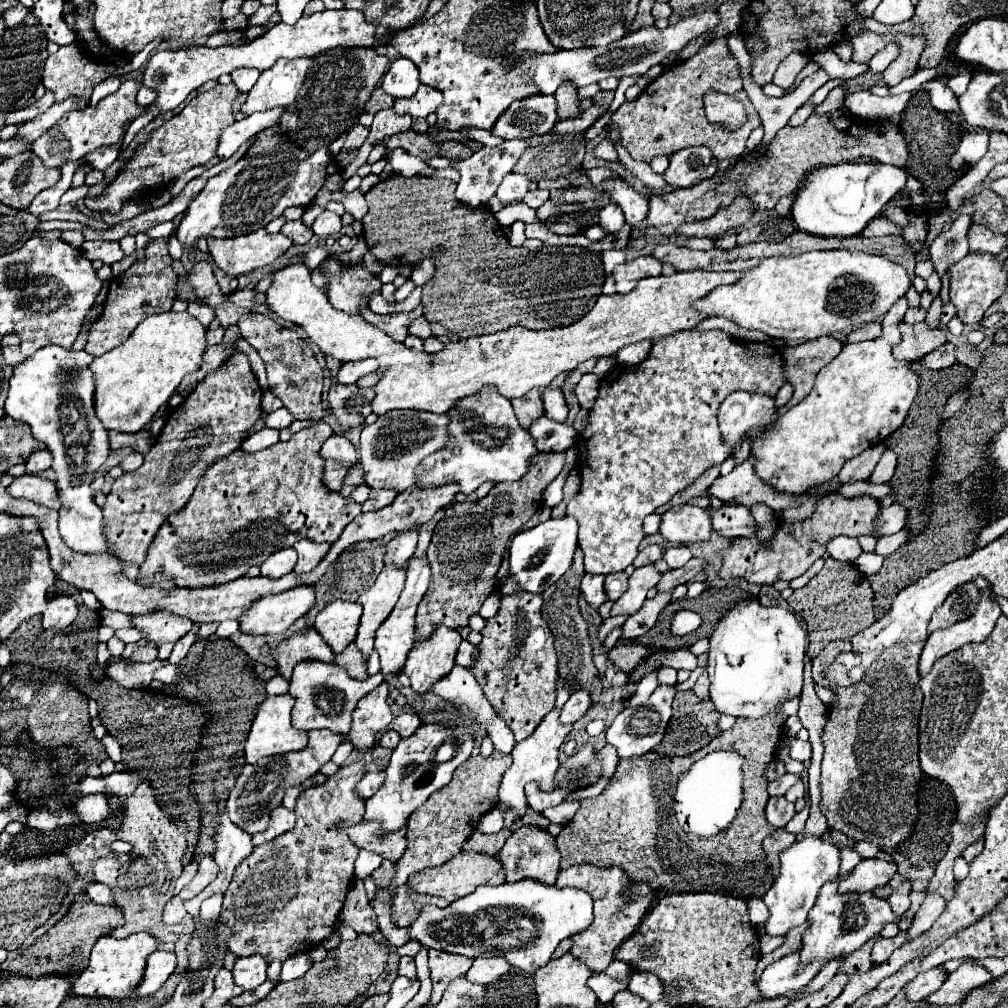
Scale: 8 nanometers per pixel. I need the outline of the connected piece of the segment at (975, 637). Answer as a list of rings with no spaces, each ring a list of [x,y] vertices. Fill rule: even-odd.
[[[987,585],[983,591],[979,591],[979,603],[971,617],[947,629],[937,629],[927,637],[919,661],[919,675],[923,677],[925,673],[929,673],[929,667],[933,665],[933,661],[937,661],[937,657],[943,657],[953,649],[959,649],[965,643],[985,641],[985,637],[993,631],[999,615],[1001,615],[999,603],[993,599],[991,585]]]

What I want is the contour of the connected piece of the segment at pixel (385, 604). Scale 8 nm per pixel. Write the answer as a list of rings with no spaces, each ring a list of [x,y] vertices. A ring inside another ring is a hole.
[[[393,565],[383,567],[373,587],[369,587],[363,595],[357,597],[357,603],[363,607],[363,615],[357,629],[355,645],[365,659],[369,659],[369,655],[373,653],[375,631],[397,603],[403,583],[405,583],[405,567],[401,569],[395,569]]]

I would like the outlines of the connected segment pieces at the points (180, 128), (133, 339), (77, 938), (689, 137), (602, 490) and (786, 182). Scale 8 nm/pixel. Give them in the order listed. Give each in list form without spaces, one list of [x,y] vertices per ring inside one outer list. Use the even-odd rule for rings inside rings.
[[[229,83],[229,85],[217,85],[207,93],[199,93],[197,97],[193,97],[179,115],[165,121],[159,129],[155,129],[155,133],[143,145],[139,145],[135,157],[127,161],[127,165],[119,171],[117,179],[103,191],[101,197],[85,199],[87,209],[95,209],[95,211],[107,209],[111,213],[117,213],[121,205],[127,199],[131,199],[131,195],[135,195],[139,189],[167,187],[173,179],[181,177],[191,167],[205,165],[207,161],[211,161],[217,155],[221,129],[235,123],[233,101],[237,99],[237,95],[239,95],[237,87]]]
[[[187,311],[161,313],[137,325],[131,337],[91,363],[95,379],[95,411],[105,429],[137,433],[169,401],[185,375],[203,363],[207,327]]]
[[[79,893],[73,897],[73,903],[65,917],[55,923],[45,935],[35,939],[35,943],[29,945],[29,949],[21,957],[15,957],[11,965],[7,965],[7,971],[25,973],[29,977],[37,977],[43,973],[67,973],[71,981],[75,981],[77,975],[85,969],[85,965],[89,965],[89,951],[95,941],[103,935],[109,935],[109,931],[119,925],[123,925],[123,913],[119,911],[119,907],[93,903],[85,893]]]
[[[729,35],[715,37],[705,43],[693,57],[673,65],[653,79],[635,101],[625,101],[611,117],[611,125],[621,129],[621,143],[633,159],[651,161],[655,155],[671,155],[683,147],[705,145],[717,159],[737,161],[745,153],[745,141],[753,129],[761,125],[757,111],[751,107],[743,89],[741,67],[729,51]],[[709,89],[717,89],[735,97],[747,109],[747,121],[729,133],[717,133],[717,123],[711,123],[703,109],[703,97]]]
[[[681,331],[677,335],[671,337],[663,337],[659,339],[649,357],[645,361],[641,361],[639,365],[633,367],[615,367],[613,371],[609,371],[603,379],[601,379],[601,387],[599,387],[599,397],[589,413],[589,425],[583,429],[583,433],[579,433],[577,437],[577,471],[581,475],[581,489],[579,493],[567,503],[567,515],[577,519],[579,523],[579,547],[585,553],[585,571],[589,573],[601,573],[601,575],[609,575],[609,573],[617,573],[617,571],[625,571],[625,567],[629,567],[633,563],[633,559],[639,553],[639,543],[645,537],[643,533],[643,519],[655,511],[655,507],[667,503],[677,491],[685,489],[697,475],[701,475],[701,471],[705,471],[707,467],[721,463],[725,459],[725,449],[721,445],[721,439],[717,437],[717,405],[733,391],[737,389],[745,389],[745,391],[755,391],[755,393],[769,393],[771,397],[775,397],[777,389],[785,383],[783,375],[781,375],[781,365],[783,359],[779,355],[777,347],[771,345],[763,345],[763,343],[749,343],[749,341],[737,341],[731,339],[725,331]]]
[[[833,111],[827,115],[811,115],[801,127],[795,127],[795,129],[783,127],[777,133],[777,137],[773,139],[773,143],[767,147],[765,155],[769,159],[765,159],[765,163],[759,165],[759,159],[737,161],[727,171],[721,171],[715,177],[705,179],[689,189],[675,189],[661,197],[651,197],[649,199],[649,215],[641,223],[641,229],[645,229],[647,225],[653,225],[663,235],[673,235],[677,231],[675,233],[677,237],[695,235],[695,237],[713,239],[713,237],[721,237],[723,233],[747,223],[755,213],[753,205],[757,211],[773,209],[775,203],[783,195],[791,193],[801,183],[805,173],[819,169],[823,165],[839,165],[839,163],[857,161],[859,157],[865,157],[865,159],[869,157],[871,161],[903,167],[907,161],[907,145],[903,141],[903,135],[899,133],[899,127],[891,125],[885,129],[885,133],[873,133],[873,129],[871,127],[867,129],[867,127],[869,127],[869,123],[863,123],[849,113],[841,115],[839,111]],[[695,219],[703,219],[703,221],[695,221]],[[685,221],[693,221],[693,223],[685,223]]]

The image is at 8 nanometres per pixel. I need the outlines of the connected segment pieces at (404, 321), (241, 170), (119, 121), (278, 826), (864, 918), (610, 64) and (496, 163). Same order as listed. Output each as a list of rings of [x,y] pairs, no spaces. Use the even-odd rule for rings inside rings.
[[[361,305],[361,315],[365,317],[365,321],[373,323],[375,327],[379,327],[381,331],[385,331],[389,337],[393,337],[395,341],[403,341],[407,337],[407,325],[409,321],[413,321],[415,317],[411,313],[395,313],[395,315],[377,315],[373,313],[369,307]]]
[[[281,127],[265,129],[261,135],[255,137],[247,153],[231,167],[223,169],[219,175],[211,177],[203,191],[191,201],[187,209],[187,217],[181,221],[177,229],[177,239],[185,245],[195,245],[195,239],[199,237],[237,237],[251,231],[257,231],[265,227],[269,221],[277,219],[283,209],[287,207],[313,207],[313,205],[327,205],[329,201],[339,201],[347,213],[351,213],[355,219],[361,219],[367,213],[367,203],[361,193],[361,189],[355,189],[351,193],[345,191],[345,181],[341,175],[341,167],[337,167],[335,159],[329,153],[329,143],[319,147],[315,153],[307,153],[303,147],[295,145],[287,139],[287,135],[281,133]]]
[[[129,77],[119,85],[119,89],[115,93],[101,99],[101,105],[97,105],[97,107],[89,105],[83,111],[79,109],[73,113],[65,113],[65,117],[61,117],[61,121],[57,121],[57,125],[53,125],[51,131],[47,131],[45,135],[41,135],[37,139],[37,147],[33,147],[33,153],[47,167],[61,167],[67,161],[81,161],[85,155],[89,155],[95,149],[117,145],[123,137],[125,125],[151,109],[151,107],[143,107],[135,101],[139,87],[141,87],[141,79]]]
[[[277,807],[273,809],[271,813],[271,821],[269,821],[269,827],[265,833],[257,833],[253,835],[253,845],[263,845],[263,843],[269,843],[273,841],[275,837],[287,833],[289,829],[293,829],[295,825],[295,813],[285,809],[285,807]]]
[[[825,883],[819,891],[817,903],[809,911],[809,929],[803,933],[801,953],[799,953],[799,965],[805,967],[813,961],[829,963],[831,959],[843,959],[849,957],[853,951],[861,949],[869,939],[877,937],[881,929],[887,923],[899,925],[903,917],[895,915],[895,911],[889,907],[887,901],[877,901],[873,893],[837,893],[837,885]]]
[[[701,11],[683,17],[675,27],[667,27],[663,31],[655,27],[643,27],[639,31],[631,31],[621,41],[613,41],[613,45],[607,45],[605,49],[571,49],[571,51],[555,51],[555,53],[533,53],[531,57],[521,59],[517,65],[531,69],[531,83],[539,89],[539,93],[551,95],[561,85],[573,85],[575,89],[581,89],[591,83],[599,83],[607,77],[623,77],[623,75],[637,75],[645,73],[649,67],[661,63],[667,55],[681,51],[693,37],[701,33],[709,33],[717,27],[719,15],[717,11]]]
[[[533,137],[533,139],[527,139],[527,141],[525,141],[525,139],[503,141],[503,143],[497,145],[497,147],[483,147],[481,151],[473,153],[471,157],[467,157],[467,159],[463,159],[461,163],[457,164],[452,163],[451,160],[445,157],[430,158],[427,152],[421,153],[420,157],[436,169],[447,167],[459,169],[459,173],[461,173],[461,181],[459,181],[459,185],[457,185],[457,199],[463,201],[463,203],[469,205],[469,207],[481,207],[481,205],[487,205],[487,201],[495,195],[499,181],[503,179],[503,175],[507,175],[507,173],[513,169],[513,165],[515,165],[517,159],[521,157],[521,153],[523,153],[527,147],[537,145],[537,143],[541,143],[541,141],[545,141],[545,139]]]

